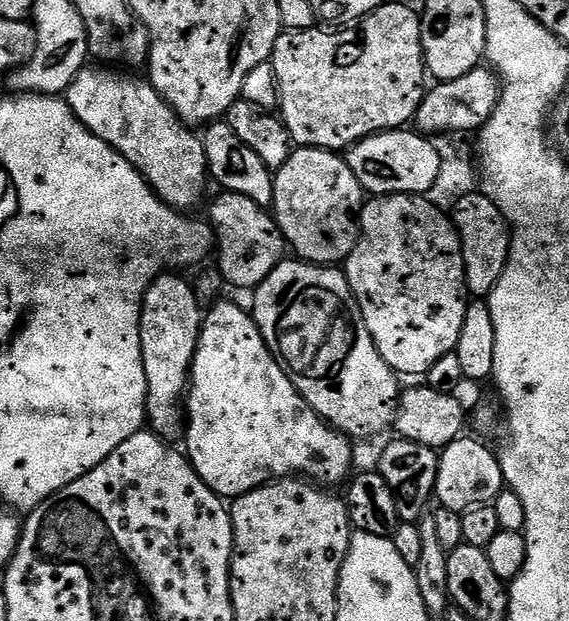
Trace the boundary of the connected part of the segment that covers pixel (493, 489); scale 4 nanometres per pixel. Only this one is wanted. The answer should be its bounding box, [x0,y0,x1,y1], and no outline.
[434,436,506,515]

